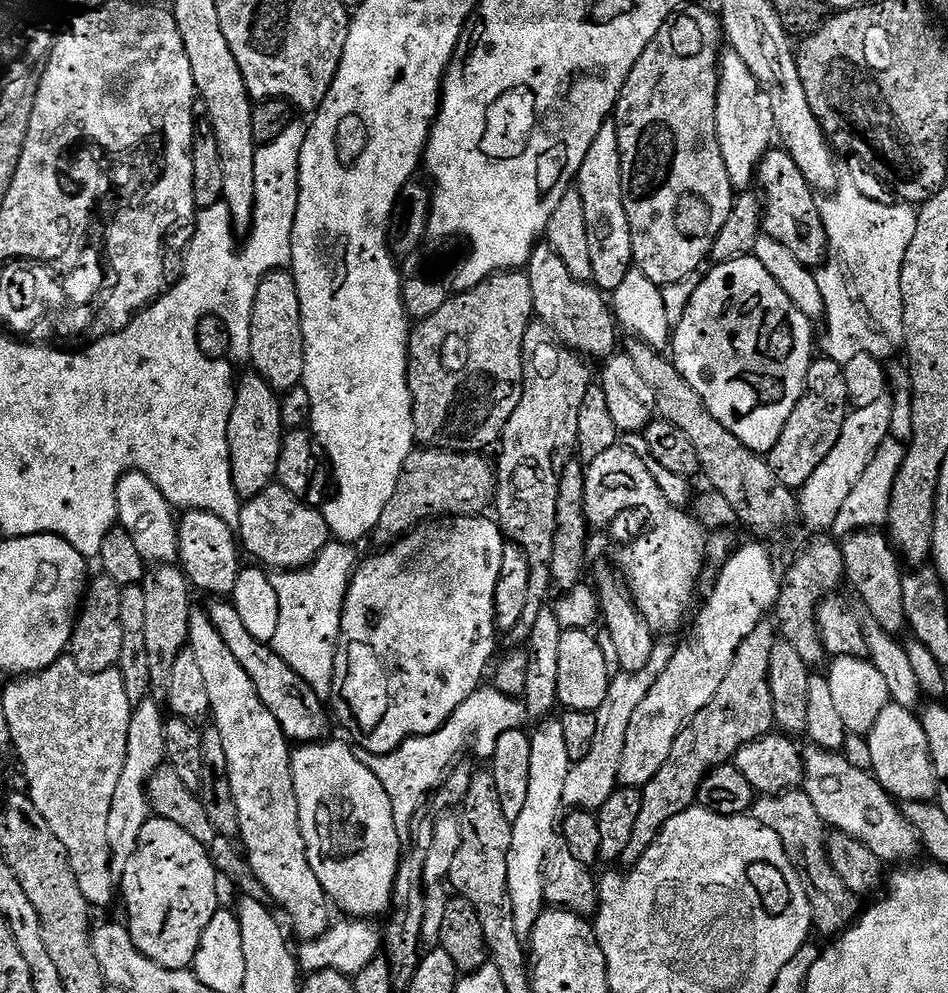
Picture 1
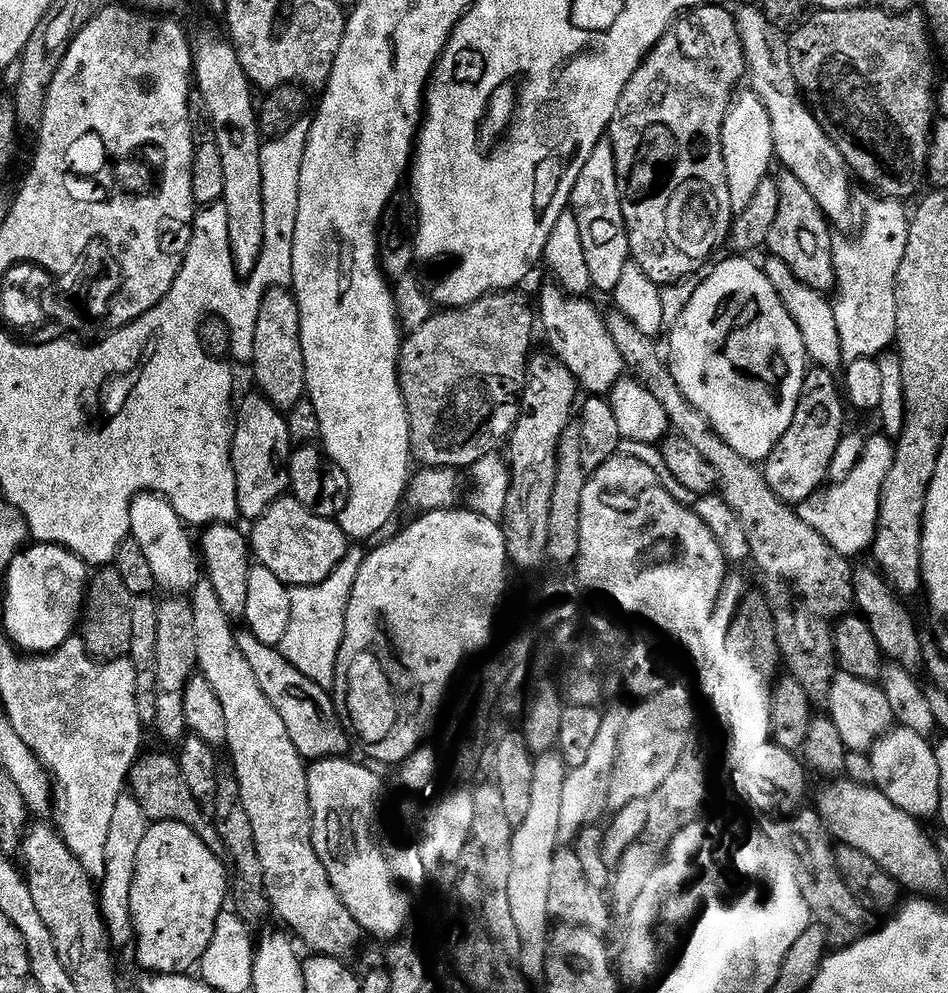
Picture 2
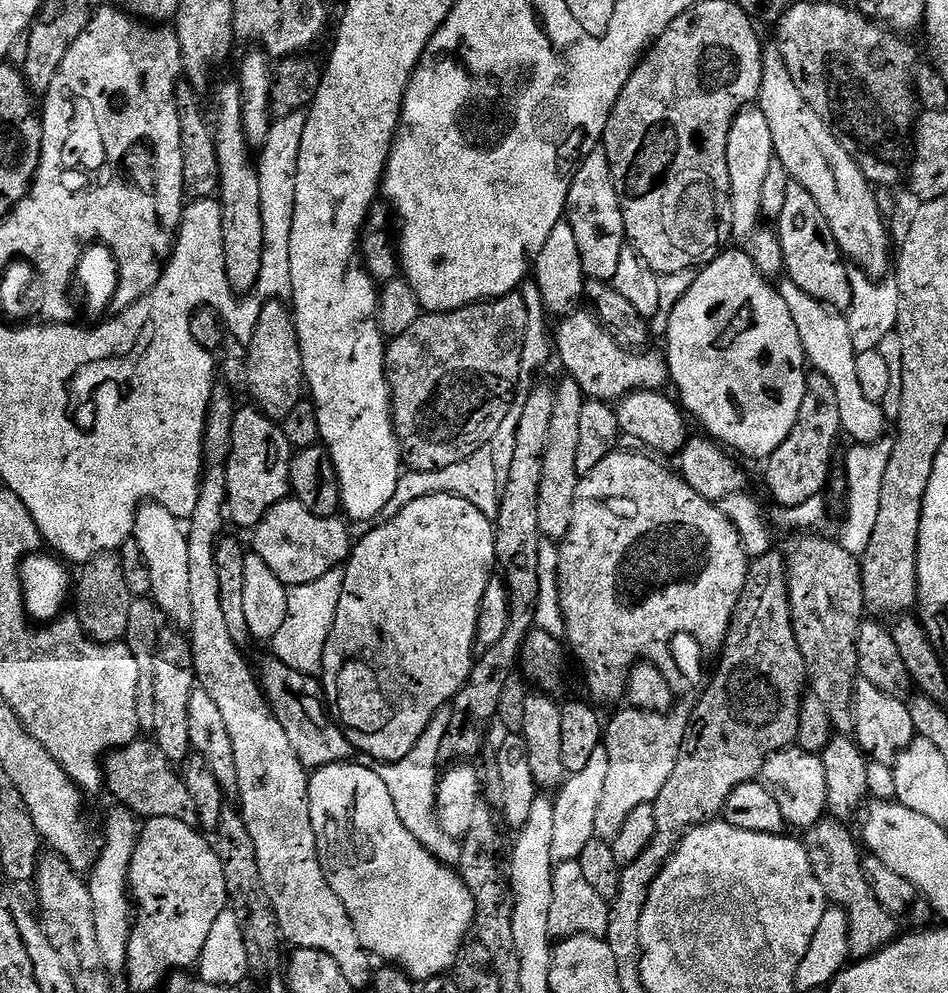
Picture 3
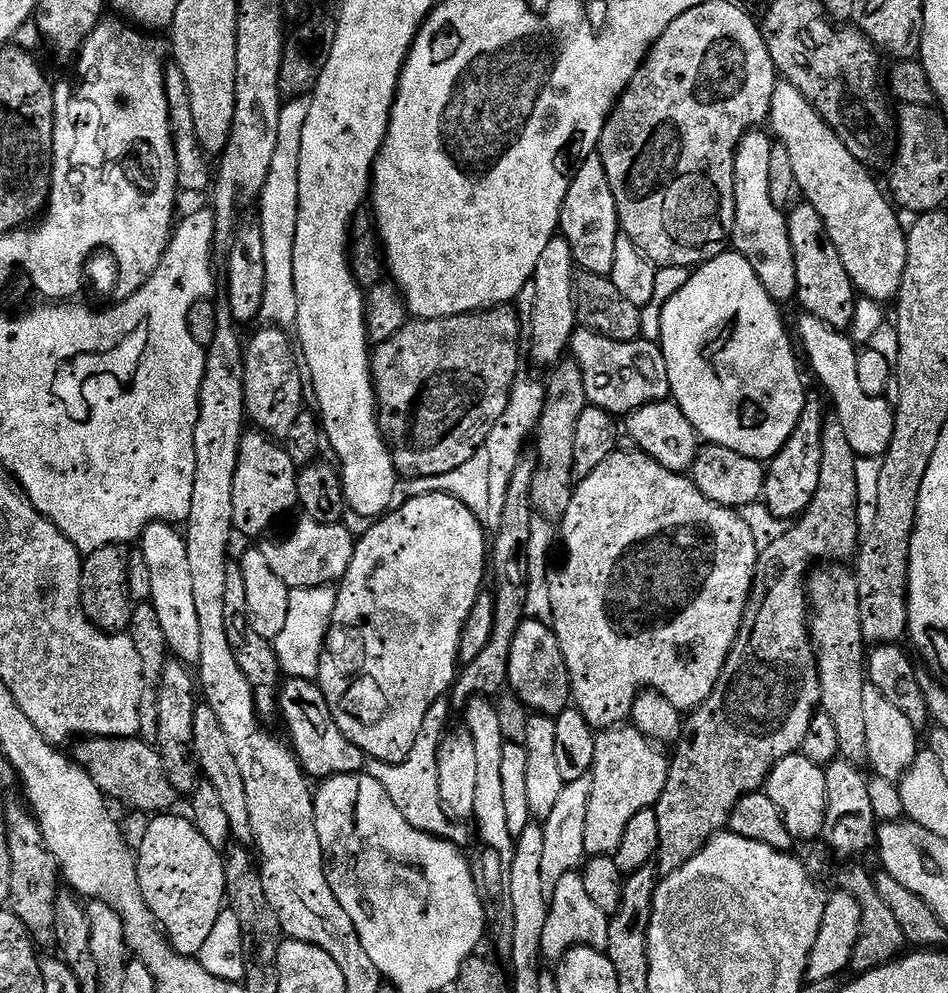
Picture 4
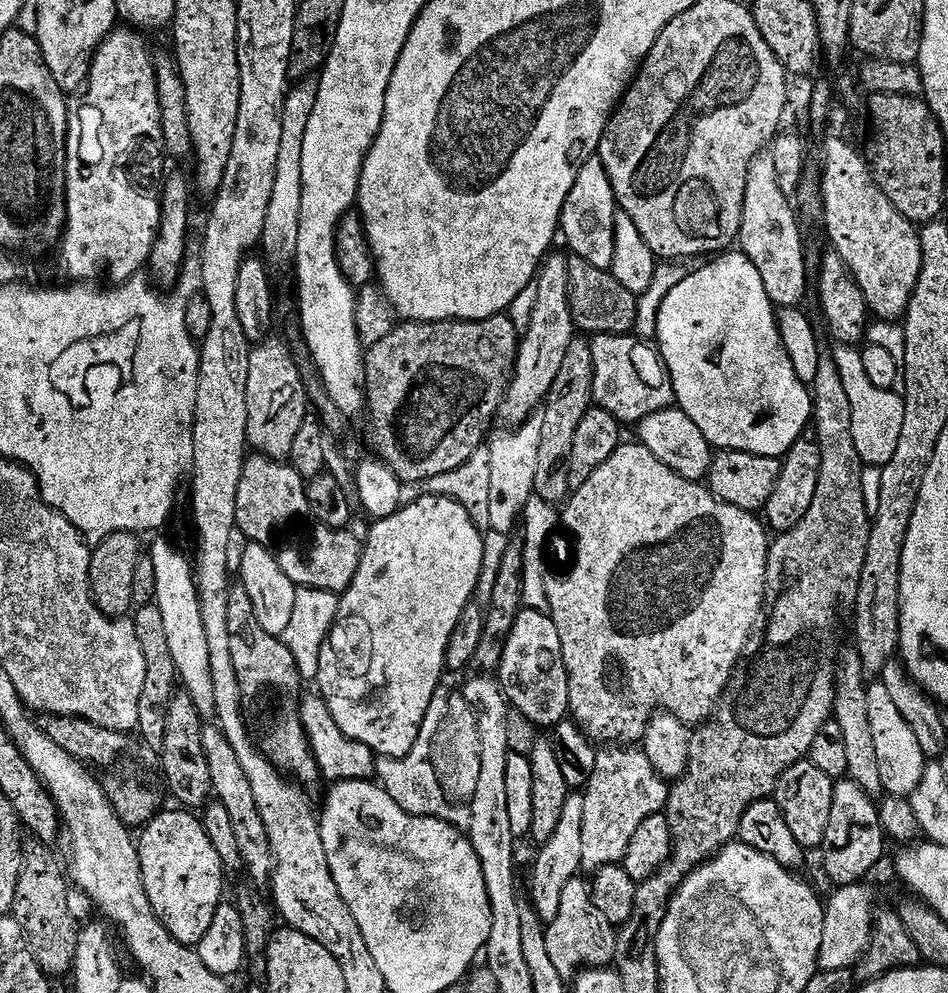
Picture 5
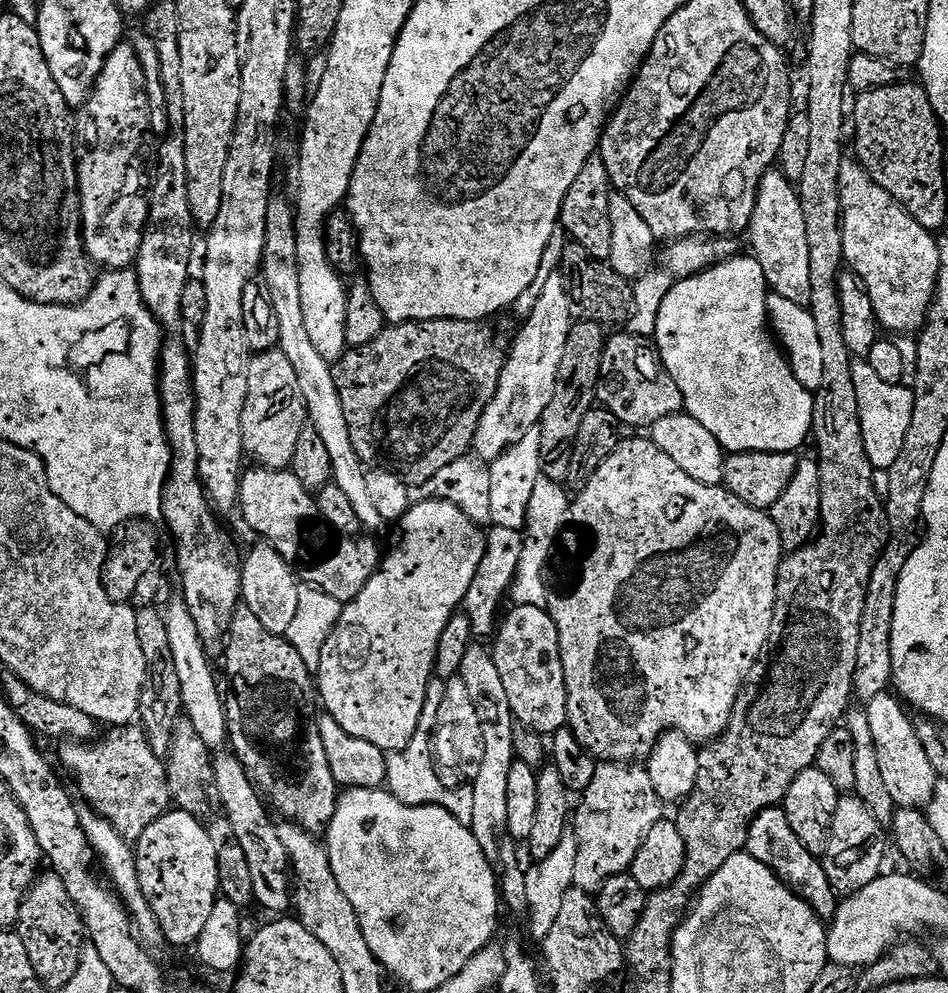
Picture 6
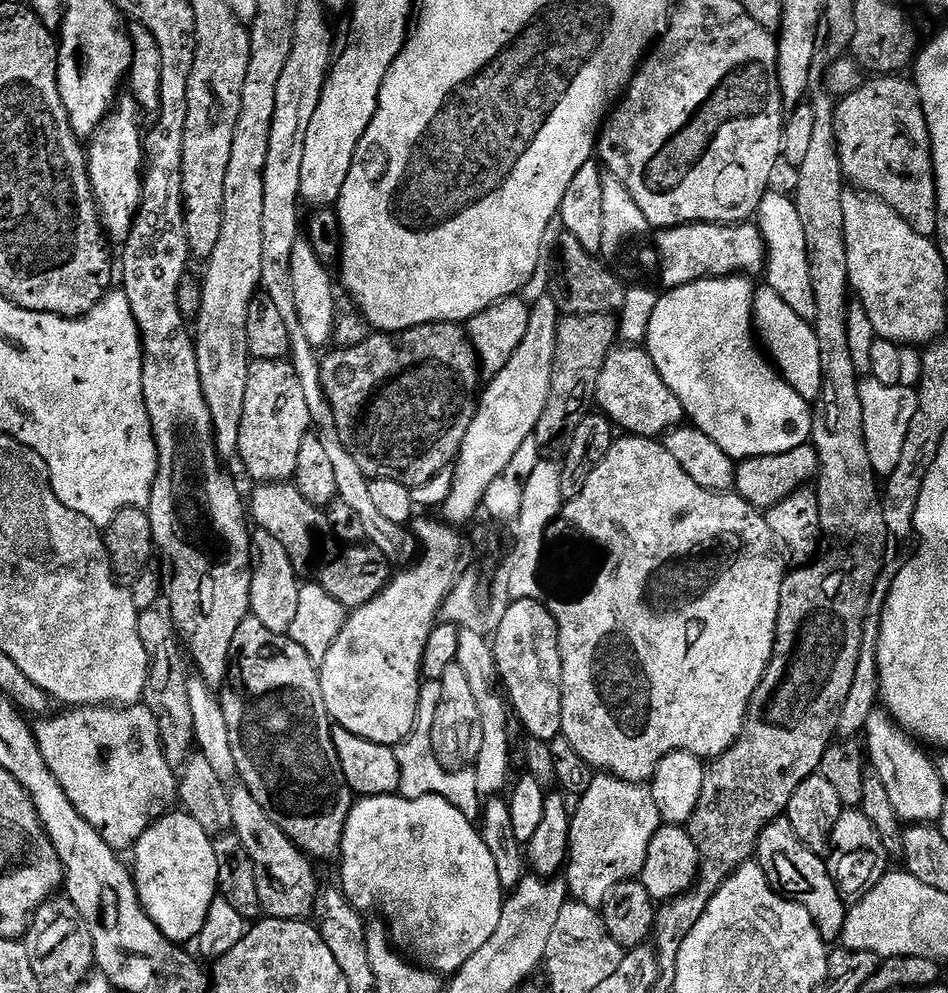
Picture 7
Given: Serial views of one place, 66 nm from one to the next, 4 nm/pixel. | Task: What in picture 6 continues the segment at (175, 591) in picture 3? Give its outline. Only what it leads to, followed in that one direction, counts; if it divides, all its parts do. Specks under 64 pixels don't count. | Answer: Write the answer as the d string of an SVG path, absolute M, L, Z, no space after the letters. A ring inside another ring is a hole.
M183 599L174 600L167 605L164 621L166 630L170 634L170 650L174 653L174 666L178 669L178 683L182 685L183 715L188 716L190 722L194 722L194 731L200 735L202 742L206 742L210 750L220 750L228 744L226 700L222 692L220 696L220 684L216 681L216 672L208 661L209 649L198 634L194 618L190 618L190 610L184 605Z

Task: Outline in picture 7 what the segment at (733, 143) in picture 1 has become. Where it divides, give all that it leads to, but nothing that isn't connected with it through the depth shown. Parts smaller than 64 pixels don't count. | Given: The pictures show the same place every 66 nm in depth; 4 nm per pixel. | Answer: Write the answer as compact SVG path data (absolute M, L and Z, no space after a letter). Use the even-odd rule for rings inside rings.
M765 192L758 213L758 227L767 247L766 280L767 287L773 288L782 297L782 302L794 310L802 319L812 322L816 318L814 306L814 286L810 278L808 265L808 247L806 232L802 230L802 220L798 218L795 199L780 192Z

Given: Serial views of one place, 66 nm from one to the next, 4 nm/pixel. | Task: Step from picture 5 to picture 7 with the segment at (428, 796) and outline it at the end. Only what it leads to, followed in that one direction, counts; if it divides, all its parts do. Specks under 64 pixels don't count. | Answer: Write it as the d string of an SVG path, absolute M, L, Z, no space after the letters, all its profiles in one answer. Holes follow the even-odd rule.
M424 680L420 686L420 697L418 698L418 714L416 724L408 739L396 748L396 757L400 767L400 790L399 795L408 800L422 798L423 796L437 796L446 798L466 818L476 822L482 816L482 800L476 781L476 773L472 770L461 770L449 772L432 749L432 731L434 730L434 713L438 710L438 702L442 699L442 686L439 680Z

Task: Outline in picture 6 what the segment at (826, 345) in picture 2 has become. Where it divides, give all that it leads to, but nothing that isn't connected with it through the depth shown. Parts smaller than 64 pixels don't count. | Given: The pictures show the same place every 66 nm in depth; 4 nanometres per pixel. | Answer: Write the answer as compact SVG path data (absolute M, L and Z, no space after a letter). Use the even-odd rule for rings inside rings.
M860 358L853 363L852 378L854 394L858 398L860 425L862 426L862 446L866 446L866 458L873 469L890 469L902 454L902 442L906 442L906 430L910 430L910 418L914 418L914 394L911 387L903 383L882 382L874 374L867 359Z

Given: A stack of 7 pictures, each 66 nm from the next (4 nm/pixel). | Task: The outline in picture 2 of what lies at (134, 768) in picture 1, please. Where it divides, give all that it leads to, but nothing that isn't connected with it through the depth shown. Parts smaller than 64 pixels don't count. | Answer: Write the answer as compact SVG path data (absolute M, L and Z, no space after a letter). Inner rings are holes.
M131 794L120 796L118 802L114 802L114 814L110 817L110 832L106 834L106 868L104 877L98 881L100 914L104 918L107 939L113 945L131 945L134 940L130 914L130 886L134 866L138 862L138 846L142 846L142 838L149 823L142 814L142 806L138 806L138 802Z

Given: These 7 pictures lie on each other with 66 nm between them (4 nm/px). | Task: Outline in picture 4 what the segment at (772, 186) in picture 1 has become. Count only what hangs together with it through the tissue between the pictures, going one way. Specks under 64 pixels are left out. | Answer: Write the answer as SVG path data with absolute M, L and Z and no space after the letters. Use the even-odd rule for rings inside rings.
M801 202L787 213L787 218L790 246L794 250L798 270L798 300L804 303L804 310L809 315L822 318L829 328L851 329L858 293L852 285L850 274L846 274L846 266L826 230L826 222L822 222L822 214L818 214L812 204Z

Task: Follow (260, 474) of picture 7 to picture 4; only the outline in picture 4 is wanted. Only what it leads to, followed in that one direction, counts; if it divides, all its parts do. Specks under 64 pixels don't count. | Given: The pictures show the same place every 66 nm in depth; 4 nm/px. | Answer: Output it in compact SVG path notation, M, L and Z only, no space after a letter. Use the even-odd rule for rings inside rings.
M268 327L272 328L254 333L244 350L244 407L247 419L251 423L253 420L259 431L273 438L286 438L294 422L298 422L298 414L305 411L306 380L300 377L301 365L294 351L293 337L283 327Z

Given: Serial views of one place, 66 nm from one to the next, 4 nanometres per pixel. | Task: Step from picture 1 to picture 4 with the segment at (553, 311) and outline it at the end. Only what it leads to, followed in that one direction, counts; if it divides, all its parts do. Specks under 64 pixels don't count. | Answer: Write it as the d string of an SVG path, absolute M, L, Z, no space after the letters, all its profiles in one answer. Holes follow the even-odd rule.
M580 326L572 333L570 352L582 370L591 407L624 418L642 406L669 399L668 371L664 365L664 351L660 349L659 343L643 338L611 340Z

